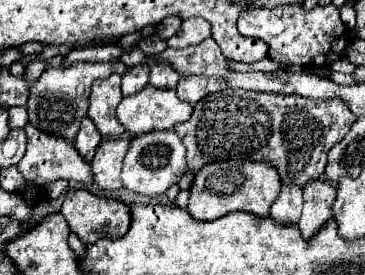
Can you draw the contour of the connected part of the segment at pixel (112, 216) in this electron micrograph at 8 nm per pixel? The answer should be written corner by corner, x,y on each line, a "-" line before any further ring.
70,189
64,197
60,213
64,215
70,231
76,233
84,245
94,245
102,237
108,237
108,239
124,237
130,227
130,211
126,203
122,203
120,199
92,195
86,189

